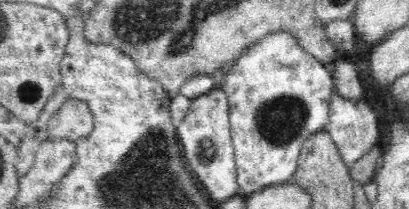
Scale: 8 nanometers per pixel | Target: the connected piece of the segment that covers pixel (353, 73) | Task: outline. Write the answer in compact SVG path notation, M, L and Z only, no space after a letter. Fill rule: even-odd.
M339 55L331 75L334 79L336 95L350 101L364 100L362 82L360 82L358 70L352 62L348 62Z

